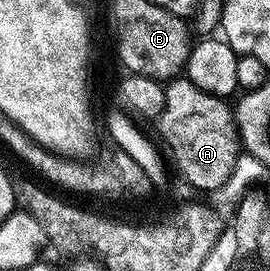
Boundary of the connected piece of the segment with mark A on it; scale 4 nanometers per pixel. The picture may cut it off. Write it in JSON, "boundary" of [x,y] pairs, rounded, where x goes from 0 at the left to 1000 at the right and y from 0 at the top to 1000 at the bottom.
{"boundary":[[[648,288],[611,321],[611,406],[596,406],[581,446],[589,502],[619,528],[648,620],[722,694],[752,708],[796,708],[870,642],[870,601],[893,583],[885,487],[870,476],[870,428],[852,380],[822,354],[759,347],[733,317],[689,288]]]}

